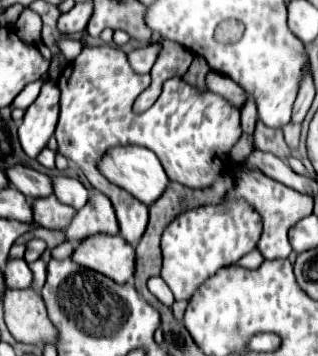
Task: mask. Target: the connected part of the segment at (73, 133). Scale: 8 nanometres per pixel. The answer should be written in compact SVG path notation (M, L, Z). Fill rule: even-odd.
M111 45L83 47L79 57L67 65L67 77L63 69L57 79L61 89L61 115L55 131L57 151L73 161L97 191L111 199L121 235L133 247L145 233L149 207L101 175L97 163L103 153L115 145L141 145L159 157L171 181L185 187L209 187L223 173L229 151L241 135L239 109L233 103L211 91L197 91L197 87L189 87L181 77L165 81L155 105L145 113L135 113L133 103L149 83L151 77L135 73L129 67L127 55Z

